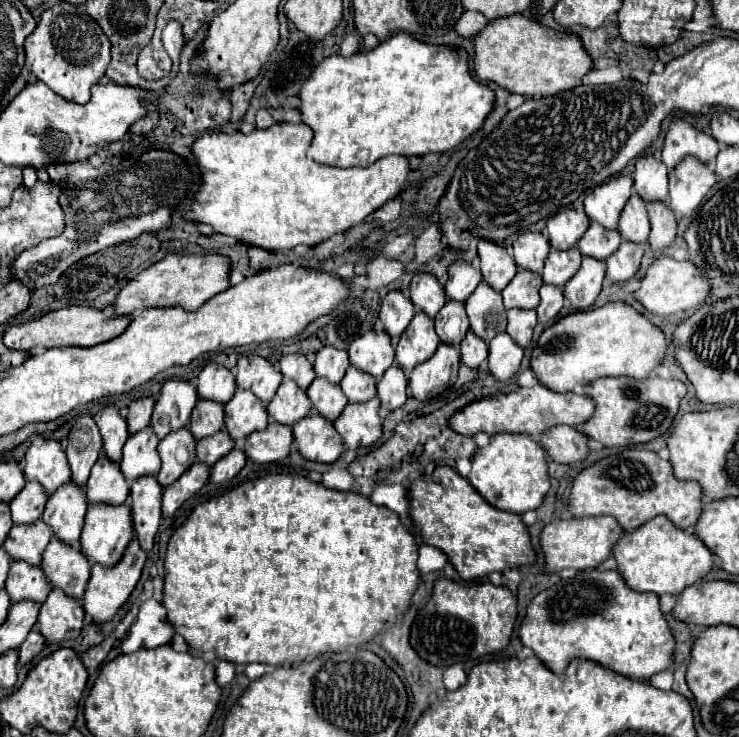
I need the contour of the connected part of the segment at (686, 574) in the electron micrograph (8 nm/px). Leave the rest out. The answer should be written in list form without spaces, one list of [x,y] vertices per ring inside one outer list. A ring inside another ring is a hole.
[[[656,516],[654,520],[642,524],[636,532],[624,534],[614,548],[614,558],[618,562],[618,572],[632,590],[654,592],[658,596],[666,592],[680,594],[684,588],[702,580],[714,568],[716,560],[712,550],[708,550],[696,534],[678,530],[678,526],[672,526],[672,522],[664,516]]]

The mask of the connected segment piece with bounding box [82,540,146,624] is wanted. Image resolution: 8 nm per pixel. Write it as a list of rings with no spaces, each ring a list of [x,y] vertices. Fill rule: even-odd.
[[[132,540],[130,546],[124,552],[124,558],[112,570],[102,568],[102,566],[92,566],[92,576],[88,580],[88,586],[86,586],[86,592],[84,592],[84,598],[82,598],[84,612],[92,618],[92,622],[102,624],[102,622],[108,622],[116,616],[116,612],[130,598],[136,582],[140,580],[140,572],[142,572],[144,562],[146,562],[146,552],[138,546],[136,540]]]

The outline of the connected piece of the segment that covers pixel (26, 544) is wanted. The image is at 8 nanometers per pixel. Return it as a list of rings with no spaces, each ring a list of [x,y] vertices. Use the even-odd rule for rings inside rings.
[[[42,520],[28,526],[12,526],[4,542],[4,550],[10,554],[12,560],[22,560],[30,566],[40,566],[42,552],[52,540],[52,536],[52,530],[48,530]]]

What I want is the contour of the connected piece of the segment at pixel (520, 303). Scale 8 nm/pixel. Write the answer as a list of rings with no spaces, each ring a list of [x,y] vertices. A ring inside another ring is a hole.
[[[518,270],[512,282],[502,290],[506,310],[520,308],[520,310],[534,310],[540,302],[538,290],[542,286],[542,278],[530,270]]]

